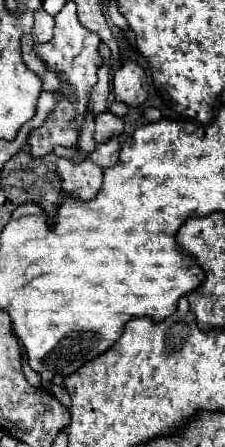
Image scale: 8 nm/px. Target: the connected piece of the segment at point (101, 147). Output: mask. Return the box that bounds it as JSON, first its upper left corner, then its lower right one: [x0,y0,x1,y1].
[90,136,120,168]

